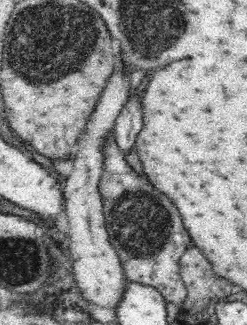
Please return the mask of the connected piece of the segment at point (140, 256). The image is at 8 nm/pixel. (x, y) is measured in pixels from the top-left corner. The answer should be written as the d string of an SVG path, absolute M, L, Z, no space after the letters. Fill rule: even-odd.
M109 133L106 142L100 192L110 245L124 264L127 281L156 287L167 303L182 308L187 289L179 274L179 260L190 245L190 235L172 199L134 171L114 133Z

